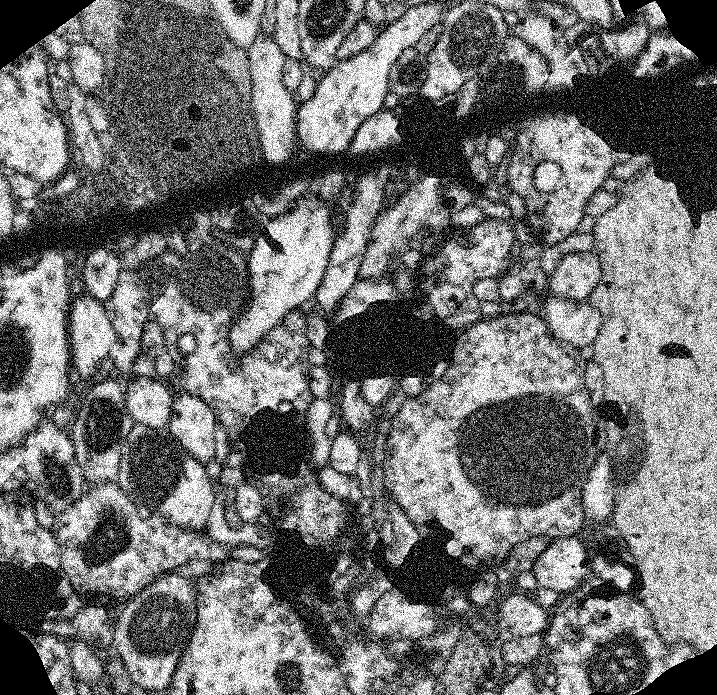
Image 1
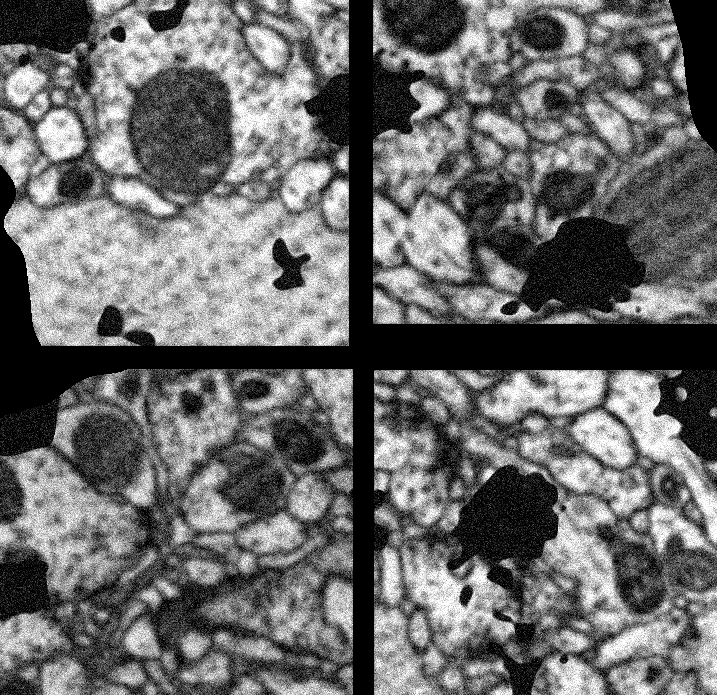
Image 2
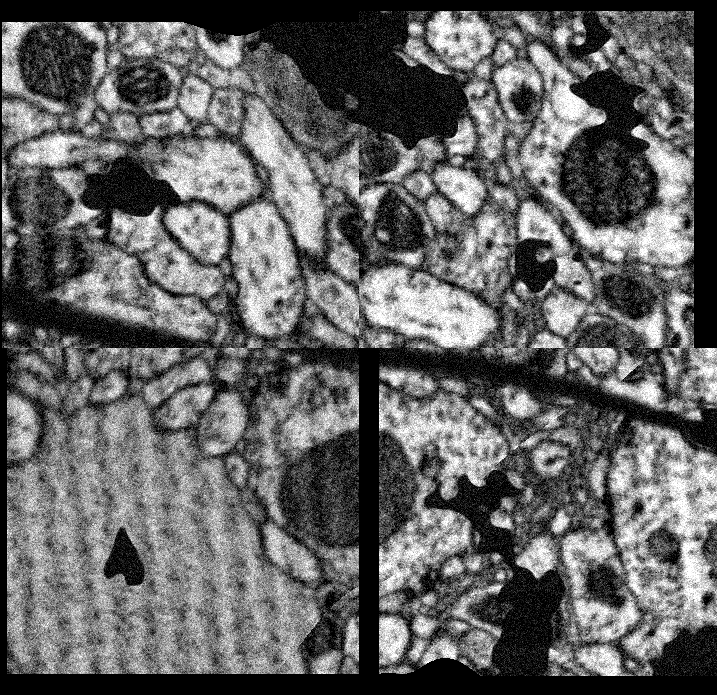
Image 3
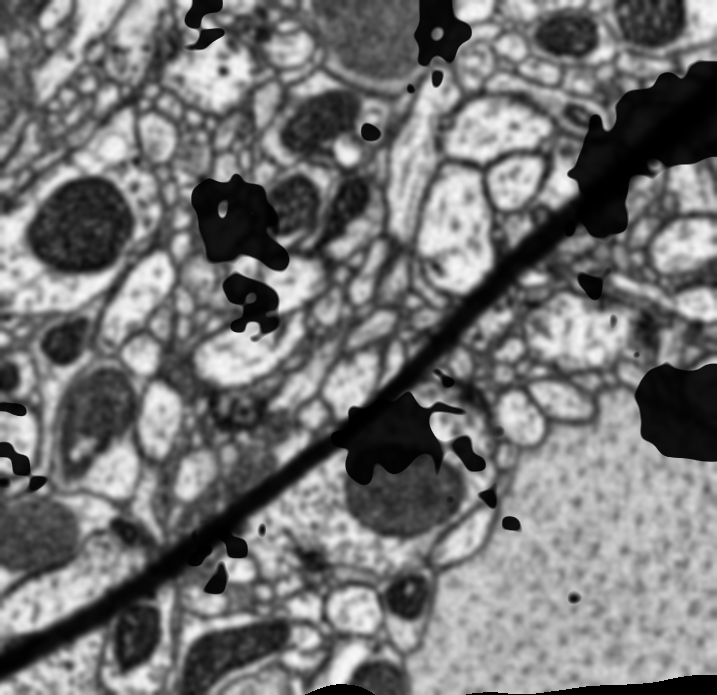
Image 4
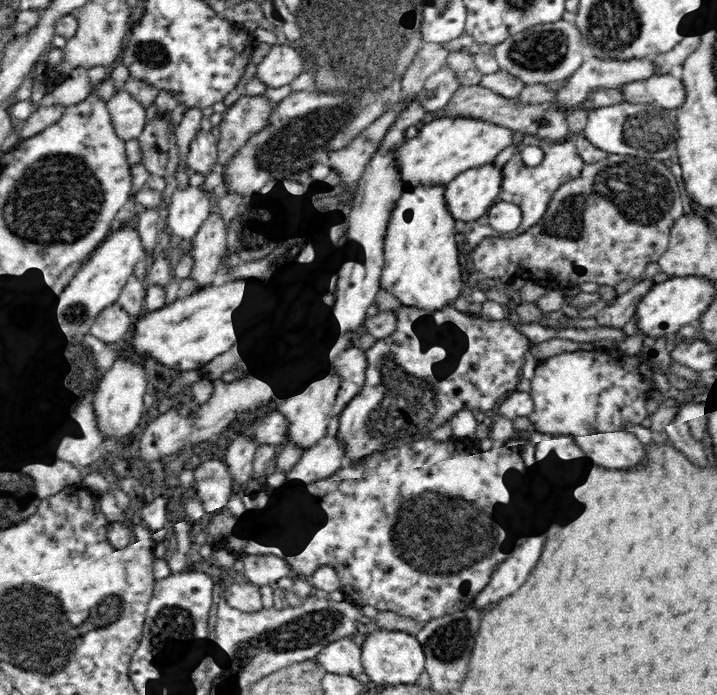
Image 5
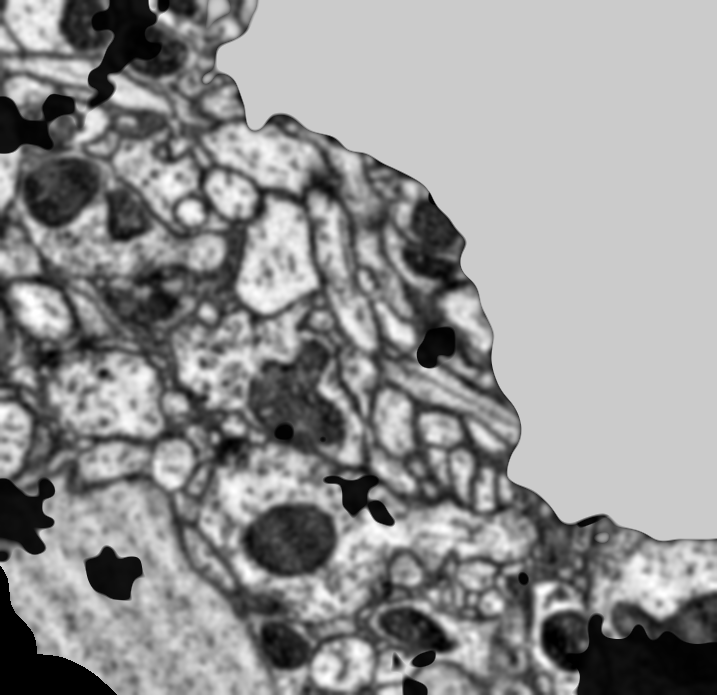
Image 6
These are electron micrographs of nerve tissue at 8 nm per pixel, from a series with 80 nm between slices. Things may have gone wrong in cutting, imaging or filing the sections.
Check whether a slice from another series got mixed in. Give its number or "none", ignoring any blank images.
none

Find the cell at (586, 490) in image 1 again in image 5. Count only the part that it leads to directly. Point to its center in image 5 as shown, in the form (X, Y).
(512, 574)

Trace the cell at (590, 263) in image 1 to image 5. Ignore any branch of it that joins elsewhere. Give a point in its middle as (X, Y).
(609, 448)

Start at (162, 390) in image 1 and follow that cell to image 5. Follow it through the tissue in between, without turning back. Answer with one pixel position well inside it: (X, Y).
(113, 325)

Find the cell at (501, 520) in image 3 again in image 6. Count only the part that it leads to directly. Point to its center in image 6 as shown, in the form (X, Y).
(478, 576)

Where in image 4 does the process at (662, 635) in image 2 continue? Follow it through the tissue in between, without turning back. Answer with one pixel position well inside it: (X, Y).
(692, 185)

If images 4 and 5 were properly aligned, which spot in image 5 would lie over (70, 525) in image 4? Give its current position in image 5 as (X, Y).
(32, 483)

